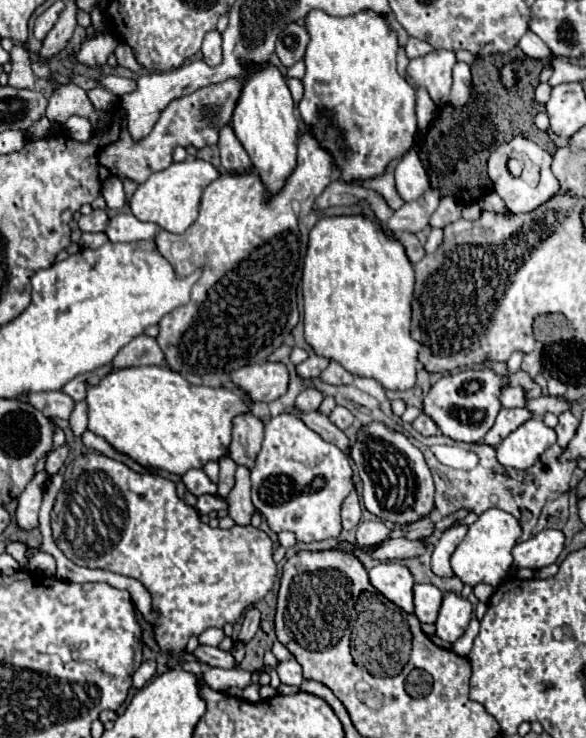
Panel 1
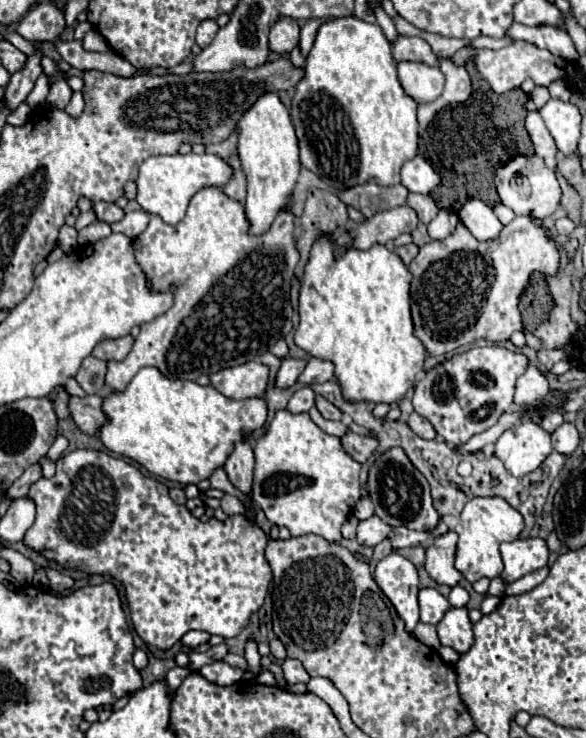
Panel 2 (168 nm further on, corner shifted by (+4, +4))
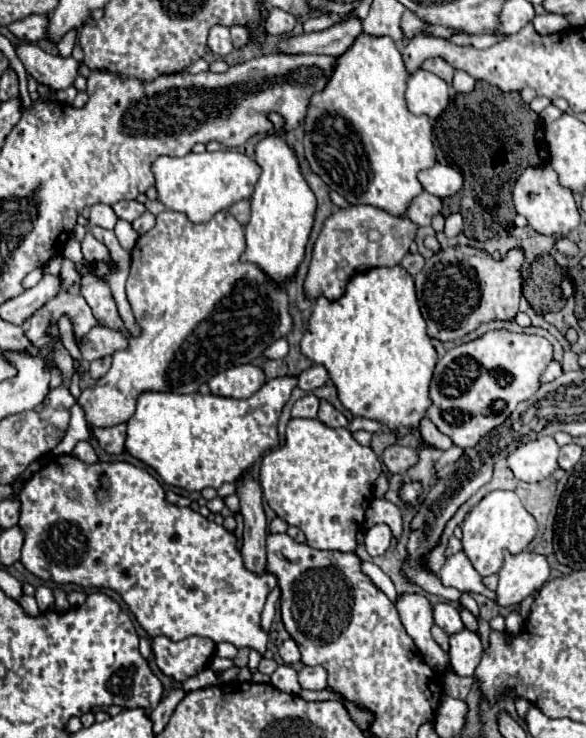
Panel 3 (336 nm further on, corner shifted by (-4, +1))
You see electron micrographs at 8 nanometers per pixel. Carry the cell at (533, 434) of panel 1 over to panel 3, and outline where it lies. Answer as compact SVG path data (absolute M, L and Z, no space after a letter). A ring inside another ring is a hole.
M541 437L533 443L517 447L509 457L507 465L513 475L525 483L535 483L551 477L557 471L559 445L553 437Z

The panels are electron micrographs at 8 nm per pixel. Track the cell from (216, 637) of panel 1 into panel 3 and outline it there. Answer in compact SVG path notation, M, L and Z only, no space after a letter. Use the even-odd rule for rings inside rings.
M163 635L153 639L155 663L163 675L183 683L189 677L203 671L215 655L215 641L207 637L187 637L183 641L171 641Z

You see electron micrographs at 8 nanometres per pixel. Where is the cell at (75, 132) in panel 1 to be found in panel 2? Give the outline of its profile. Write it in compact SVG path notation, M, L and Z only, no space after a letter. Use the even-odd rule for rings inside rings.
M73 92L71 102L65 106L65 112L67 112L71 118L79 118L79 116L83 114L83 108L85 108L83 94L81 94L81 92Z

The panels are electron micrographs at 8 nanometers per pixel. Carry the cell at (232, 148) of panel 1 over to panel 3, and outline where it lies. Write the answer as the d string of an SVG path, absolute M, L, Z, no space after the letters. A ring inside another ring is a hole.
M243 199L243 201L235 203L235 205L231 205L231 207L229 207L229 213L245 227L245 225L249 223L249 201Z

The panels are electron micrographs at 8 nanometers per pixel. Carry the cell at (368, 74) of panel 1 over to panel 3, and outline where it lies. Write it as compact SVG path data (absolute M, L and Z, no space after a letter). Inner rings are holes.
M361 33L357 37L357 43L353 43L353 47L345 55L337 57L335 73L327 87L311 97L303 139L305 157L311 165L311 171L315 171L329 189L337 191L351 205L367 203L395 217L403 217L411 201L419 193L423 193L417 173L437 163L435 147L431 141L431 121L425 115L419 117L407 109L405 83L407 71L393 39L373 39L371 35Z

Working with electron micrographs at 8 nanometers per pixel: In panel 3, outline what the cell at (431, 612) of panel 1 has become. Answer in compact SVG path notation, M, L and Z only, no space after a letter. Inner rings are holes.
M437 603L433 605L433 617L435 617L435 623L447 633L447 635L455 635L455 633L461 633L465 629L461 617L459 617L459 611L449 605L449 603Z

